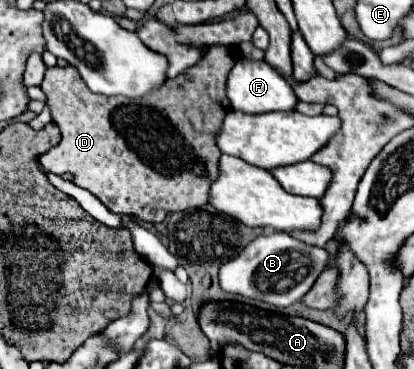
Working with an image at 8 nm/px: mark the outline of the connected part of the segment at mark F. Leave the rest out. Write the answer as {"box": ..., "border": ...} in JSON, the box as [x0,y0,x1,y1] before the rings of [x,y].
{"box":[228,59,300,113],"border":[[[238,59],[228,75],[228,99],[234,109],[244,113],[270,113],[270,111],[294,111],[300,103],[288,81],[266,61]]]}

